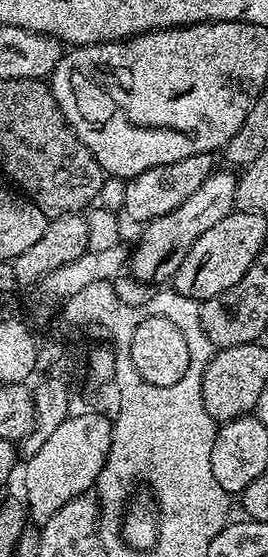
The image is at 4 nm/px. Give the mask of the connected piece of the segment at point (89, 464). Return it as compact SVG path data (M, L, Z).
M83 412L80 416L71 414L65 422L61 422L61 426L57 426L57 430L53 430L53 434L49 434L49 438L45 438L37 454L26 457L27 469L23 472L23 488L27 491L25 503L30 519L34 523L36 520L36 525L42 526L46 520L53 518L53 514L57 514L57 510L61 510L61 506L73 502L73 498L88 495L92 491L91 487L96 487L111 450L112 423L110 415L102 416L99 412Z

